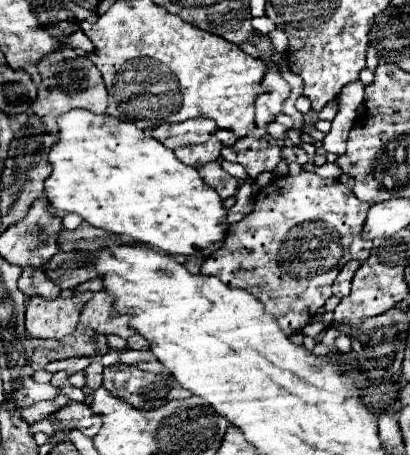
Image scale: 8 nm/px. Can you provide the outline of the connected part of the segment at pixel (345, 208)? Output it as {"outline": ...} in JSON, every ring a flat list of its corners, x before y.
{"outline":[[302,170,296,178,276,180,256,194,254,210,230,226,222,248,208,256,208,260,202,264,202,274,218,276,226,286,248,290,278,320,286,335,299,332,332,296,330,286,340,268,350,260,364,262,370,256,372,242,360,238,360,230,370,206,370,202,358,200,350,188,338,184,334,178,320,178,308,170]]}

